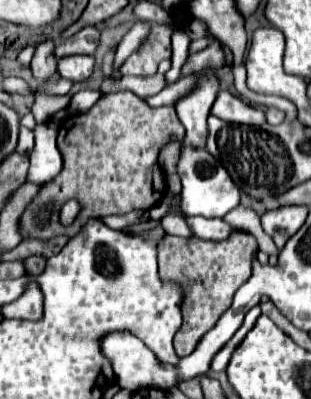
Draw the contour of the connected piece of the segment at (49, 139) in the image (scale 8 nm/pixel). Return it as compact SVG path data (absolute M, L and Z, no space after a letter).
M42 123L34 129L36 145L30 155L28 179L36 185L46 185L62 171L62 157L56 147L56 135L58 127L54 123Z

